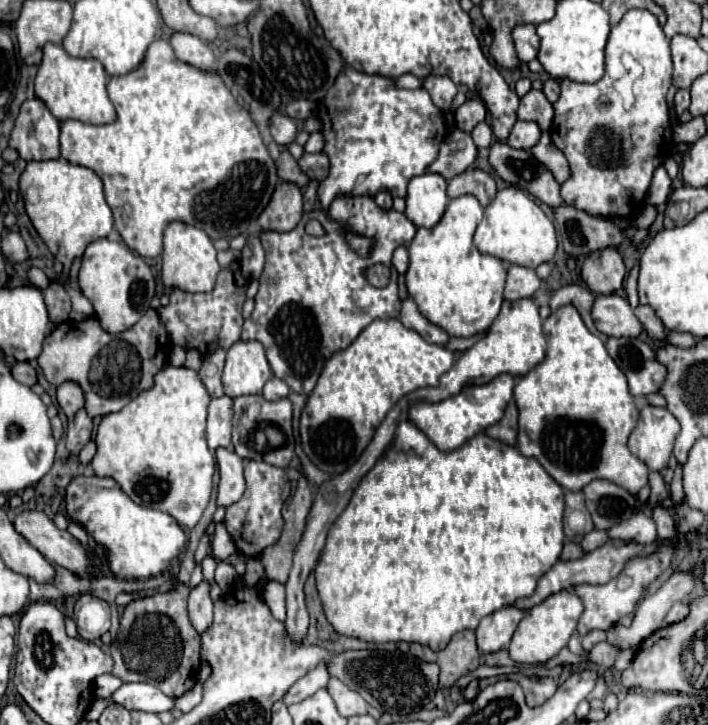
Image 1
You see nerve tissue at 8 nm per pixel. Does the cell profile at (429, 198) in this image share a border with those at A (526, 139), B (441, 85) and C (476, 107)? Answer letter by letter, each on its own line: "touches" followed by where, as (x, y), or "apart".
A: apart
B: apart
C: apart

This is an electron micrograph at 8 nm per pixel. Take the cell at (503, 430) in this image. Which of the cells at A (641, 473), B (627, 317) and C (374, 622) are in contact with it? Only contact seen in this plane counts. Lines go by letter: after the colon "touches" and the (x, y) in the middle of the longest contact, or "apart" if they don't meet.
A: touches (517, 420)
B: apart
C: touches (498, 439)

